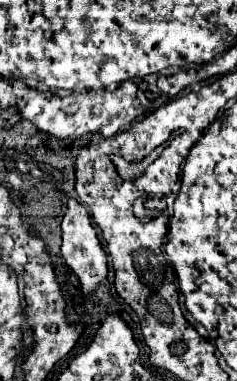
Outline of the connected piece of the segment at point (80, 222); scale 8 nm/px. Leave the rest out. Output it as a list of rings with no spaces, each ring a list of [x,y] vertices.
[[[69,199],[67,203],[67,213],[61,221],[61,231],[63,231],[63,245],[61,245],[61,255],[67,263],[67,267],[79,277],[81,281],[81,287],[83,287],[83,293],[89,295],[93,291],[97,291],[99,283],[107,277],[107,257],[105,257],[105,251],[101,249],[101,243],[97,239],[97,233],[91,225],[91,219],[89,219],[89,213],[87,209],[77,203],[75,199]]]

